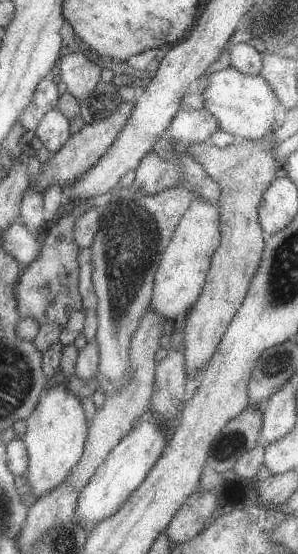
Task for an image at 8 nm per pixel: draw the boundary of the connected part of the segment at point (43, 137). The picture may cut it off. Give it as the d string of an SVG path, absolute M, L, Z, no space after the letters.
M55 107L41 117L41 121L35 125L33 133L43 143L45 151L55 153L71 137L69 135L69 119Z

